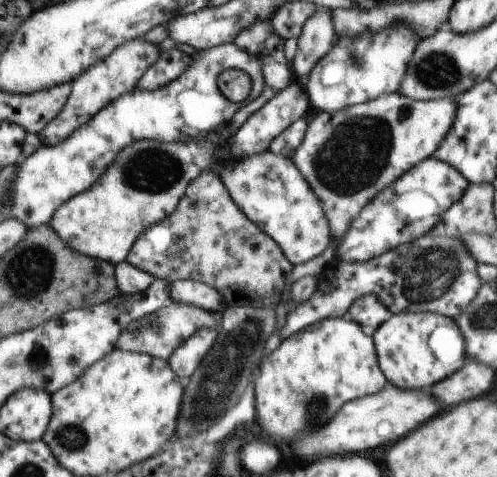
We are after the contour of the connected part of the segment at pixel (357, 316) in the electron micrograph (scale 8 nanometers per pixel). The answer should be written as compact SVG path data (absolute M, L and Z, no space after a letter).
M368 294L352 302L346 317L354 320L367 335L372 336L392 315L376 295Z

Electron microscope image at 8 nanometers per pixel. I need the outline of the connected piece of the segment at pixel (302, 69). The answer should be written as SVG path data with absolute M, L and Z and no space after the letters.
M318 8L304 23L290 66L296 81L304 83L308 72L335 44L336 30L332 26L332 11Z

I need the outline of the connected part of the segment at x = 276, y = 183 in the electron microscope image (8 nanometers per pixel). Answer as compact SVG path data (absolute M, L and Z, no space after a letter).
M224 146L216 152L216 162L212 162L212 170L222 174L224 186L232 190L232 198L236 198L247 217L280 246L280 250L283 250L293 265L304 264L320 256L328 248L331 240L330 226L322 202L308 186L308 182L302 178L300 170L291 158L278 156L266 150L222 168L218 164L218 158L222 154Z

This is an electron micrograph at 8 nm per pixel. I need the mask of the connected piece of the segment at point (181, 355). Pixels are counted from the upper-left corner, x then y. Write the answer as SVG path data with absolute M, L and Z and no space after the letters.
M218 328L200 329L194 336L184 341L168 358L167 361L178 372L181 380L187 381L194 374L200 360L204 360L204 356L216 342L218 333Z

